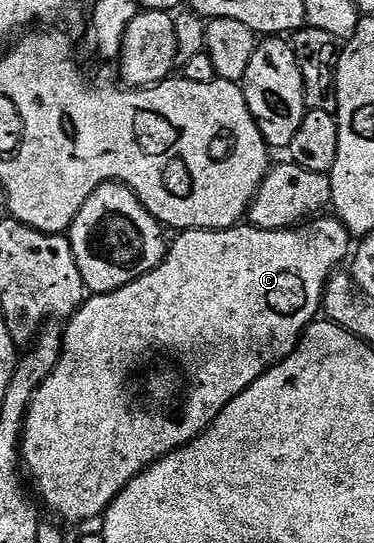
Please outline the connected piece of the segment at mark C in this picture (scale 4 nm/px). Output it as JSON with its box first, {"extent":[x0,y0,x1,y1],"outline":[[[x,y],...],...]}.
{"extent":[21,216,351,523],"outline":[[[317,216],[312,220],[306,221],[300,226],[295,226],[291,230],[261,230],[257,226],[248,224],[238,224],[232,230],[186,230],[176,235],[177,239],[172,239],[171,245],[168,247],[165,258],[151,272],[147,272],[139,280],[135,280],[131,284],[127,284],[123,288],[119,288],[110,294],[95,294],[86,297],[85,303],[74,312],[68,319],[67,325],[63,330],[65,343],[61,349],[61,359],[59,364],[55,364],[55,368],[51,372],[51,376],[47,376],[47,380],[43,380],[43,384],[35,392],[33,402],[29,406],[29,411],[25,417],[25,432],[21,436],[21,461],[24,469],[31,477],[37,481],[37,490],[41,493],[41,498],[45,501],[45,506],[49,510],[54,510],[58,514],[56,517],[62,523],[65,522],[89,522],[93,517],[104,515],[105,509],[113,503],[115,496],[119,496],[119,492],[123,492],[123,488],[127,488],[127,484],[131,484],[131,480],[135,480],[135,476],[139,476],[151,464],[155,464],[160,458],[165,458],[171,452],[175,452],[181,446],[185,446],[189,442],[194,442],[201,433],[209,427],[219,416],[219,412],[223,412],[223,408],[227,408],[227,404],[231,404],[231,400],[235,400],[235,396],[239,396],[243,391],[253,383],[259,376],[266,374],[272,366],[276,366],[278,362],[282,362],[287,356],[291,356],[297,348],[297,343],[301,340],[301,335],[305,329],[312,324],[315,319],[322,313],[322,298],[325,294],[325,286],[329,281],[330,275],[338,269],[337,266],[341,261],[348,259],[351,254],[351,235],[349,229],[339,221],[335,216]]]}

